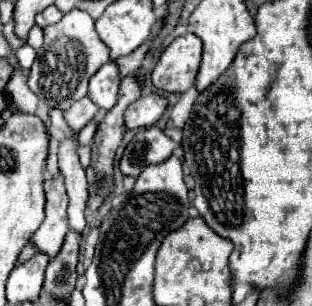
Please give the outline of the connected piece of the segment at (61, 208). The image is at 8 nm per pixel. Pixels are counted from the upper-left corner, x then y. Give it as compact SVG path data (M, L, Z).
M61 176L45 182L45 194L47 194L45 220L37 228L37 232L31 236L31 244L35 246L37 252L43 252L49 258L53 258L61 250L65 234L69 232L67 194L65 194Z

